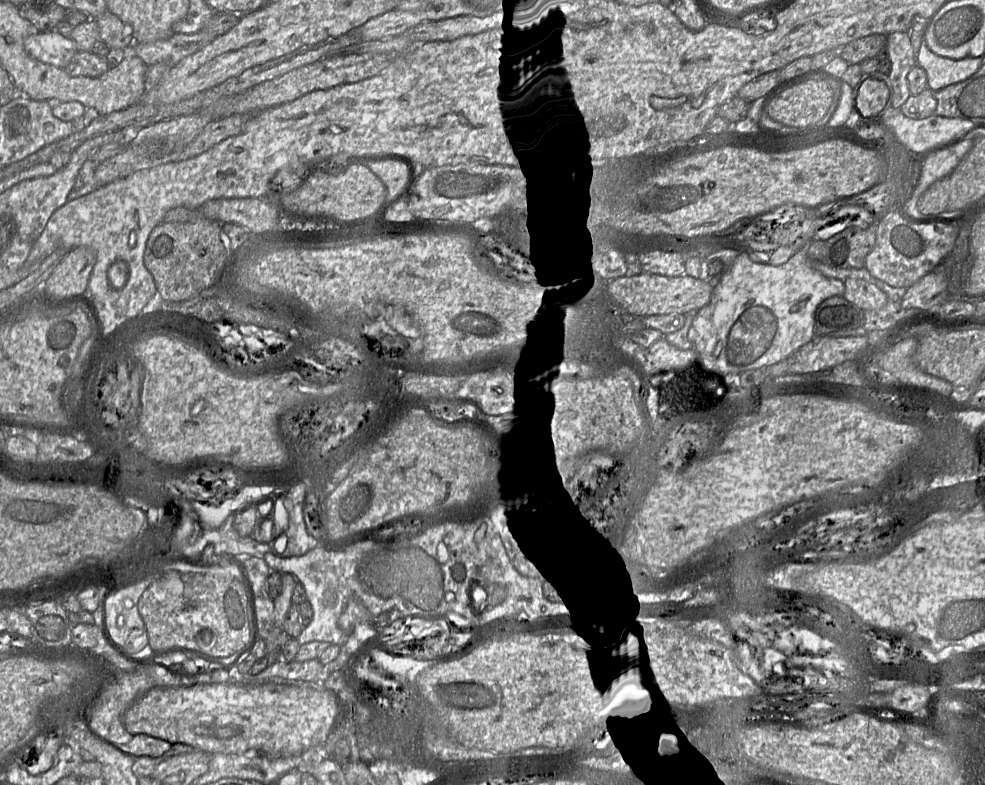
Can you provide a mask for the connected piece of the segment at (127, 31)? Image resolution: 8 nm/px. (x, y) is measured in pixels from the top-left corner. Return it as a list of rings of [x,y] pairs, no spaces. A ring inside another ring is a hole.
[[[110,10],[95,19],[100,33],[100,38],[107,42],[111,48],[131,49],[134,44],[133,27]]]

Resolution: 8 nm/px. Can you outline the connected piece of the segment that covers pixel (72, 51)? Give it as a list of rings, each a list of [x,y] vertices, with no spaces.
[[[56,30],[28,35],[24,40],[24,47],[33,59],[62,69],[78,52],[75,42]]]

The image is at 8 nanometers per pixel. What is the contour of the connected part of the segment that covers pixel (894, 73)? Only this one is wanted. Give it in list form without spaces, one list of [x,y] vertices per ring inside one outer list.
[[[909,32],[888,34],[886,50],[891,61],[891,72],[889,73],[889,80],[893,89],[891,106],[900,109],[911,95],[907,75],[917,65]]]

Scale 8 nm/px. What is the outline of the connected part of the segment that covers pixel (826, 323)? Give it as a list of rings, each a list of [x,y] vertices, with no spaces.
[[[833,296],[823,301],[814,313],[815,320],[815,336],[833,336],[834,334],[843,333],[844,331],[852,331],[860,325],[860,311],[865,311],[853,307],[842,296]]]

